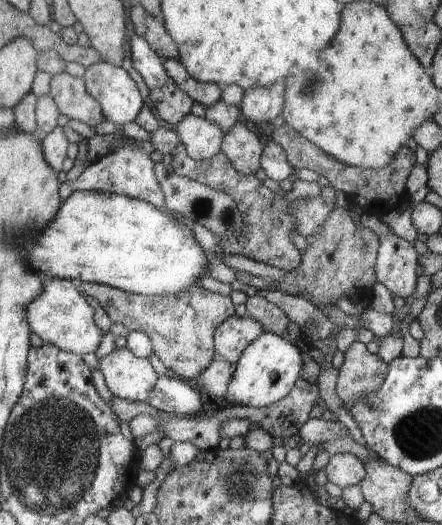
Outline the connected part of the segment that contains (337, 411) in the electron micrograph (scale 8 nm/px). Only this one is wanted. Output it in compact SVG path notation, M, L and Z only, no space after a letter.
M331 367L325 370L320 368L316 383L318 386L319 398L324 400L328 410L333 414L334 418L342 422L343 425L348 428L352 440L356 444L365 446L366 441L364 441L364 436L360 431L360 427L358 427L358 423L356 423L352 415L340 404L342 400L337 395L335 389L338 375L339 369Z

